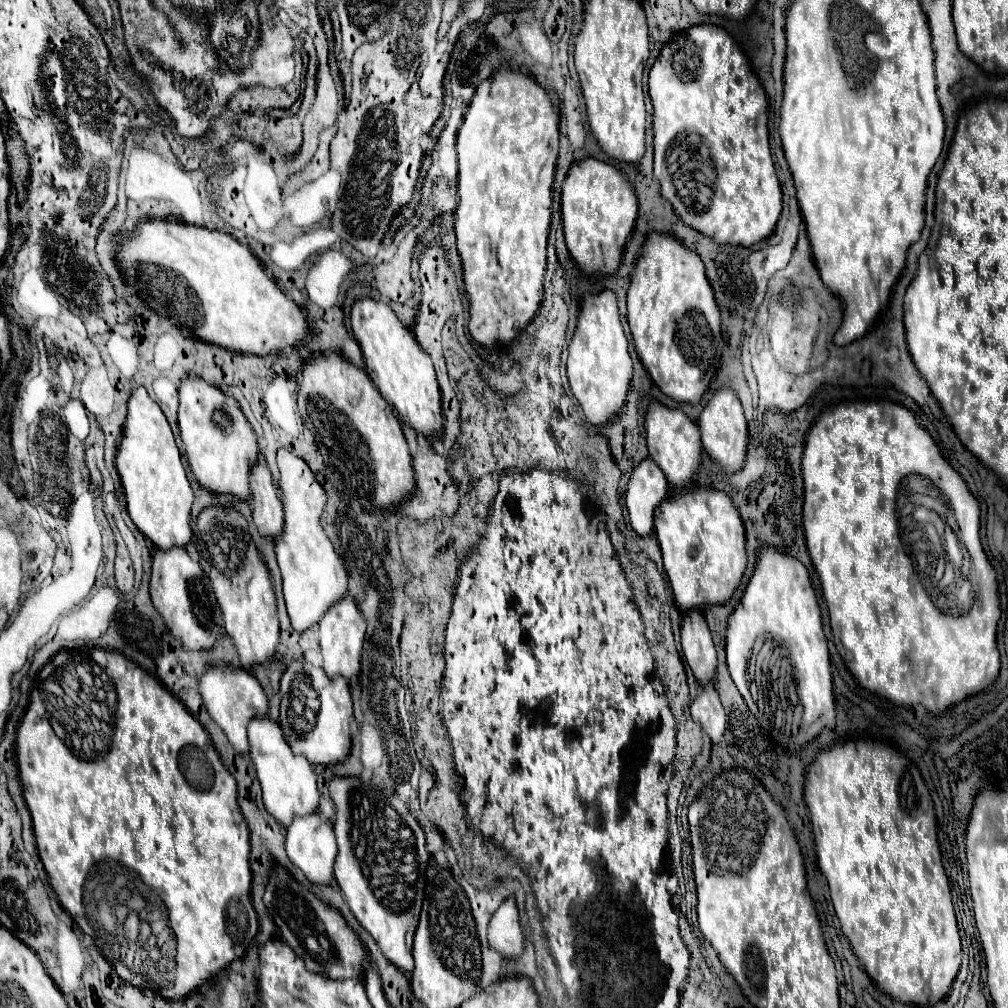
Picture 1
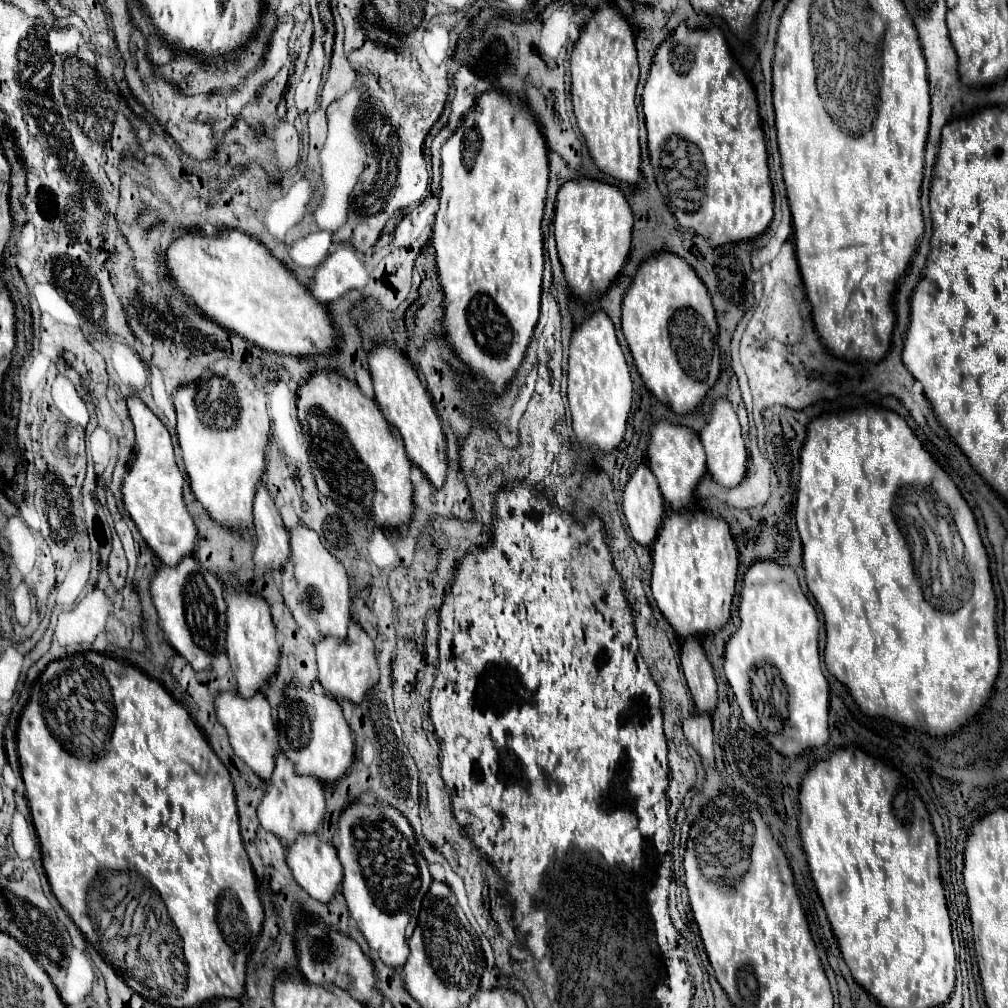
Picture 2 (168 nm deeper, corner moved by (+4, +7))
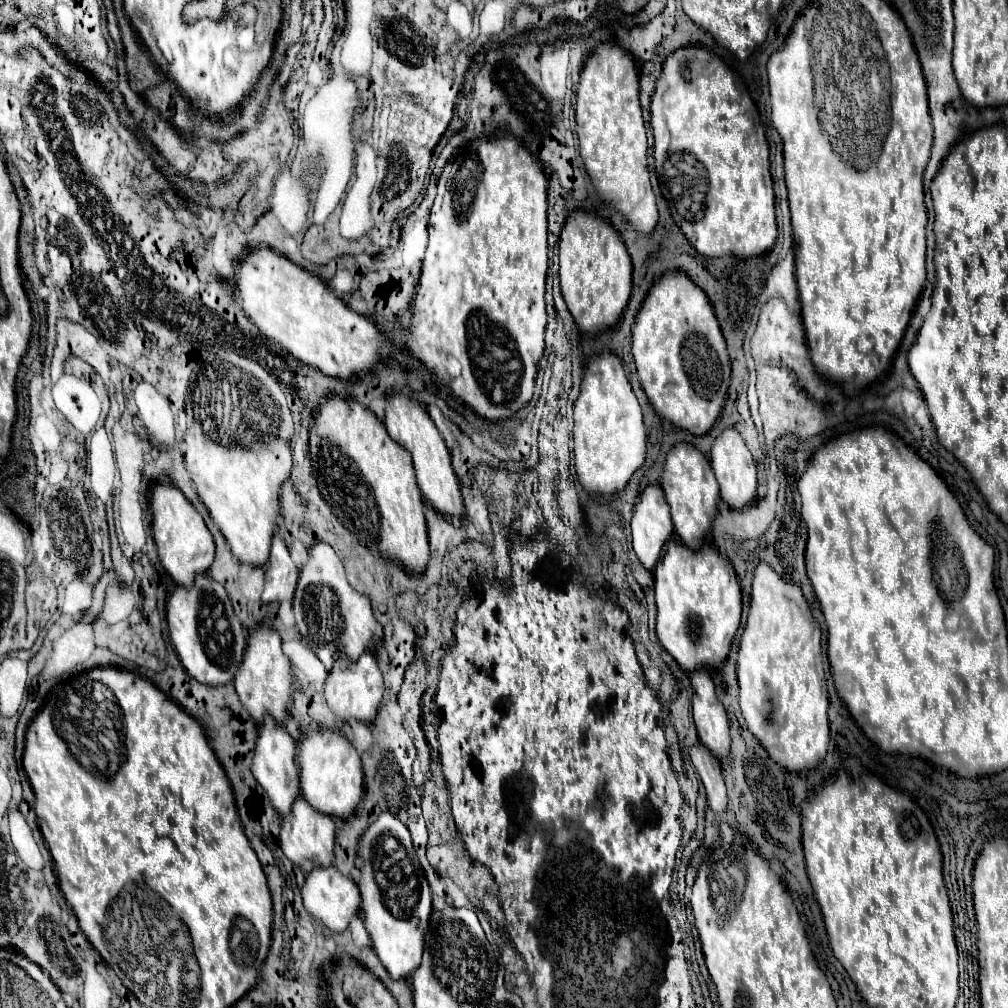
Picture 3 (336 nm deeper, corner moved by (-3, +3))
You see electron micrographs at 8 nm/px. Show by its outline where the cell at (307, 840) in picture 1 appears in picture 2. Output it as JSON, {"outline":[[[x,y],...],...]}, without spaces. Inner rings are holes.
{"outline":[[[301,834],[301,836],[297,836],[297,842],[287,848],[287,864],[289,864],[297,884],[313,900],[317,900],[321,904],[329,904],[329,900],[335,896],[335,892],[341,886],[343,866],[341,866],[339,858],[337,858],[337,850],[329,842],[323,842],[317,834]]]}

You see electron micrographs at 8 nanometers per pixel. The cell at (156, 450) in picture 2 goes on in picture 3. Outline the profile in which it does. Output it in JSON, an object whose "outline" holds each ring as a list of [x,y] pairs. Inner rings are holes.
{"outline":[[[172,480],[154,484],[150,492],[152,508],[152,534],[158,548],[160,562],[172,580],[180,586],[188,586],[192,578],[200,572],[206,572],[214,558],[214,540],[210,530],[204,524],[204,518],[190,506],[184,494],[176,488]]]}

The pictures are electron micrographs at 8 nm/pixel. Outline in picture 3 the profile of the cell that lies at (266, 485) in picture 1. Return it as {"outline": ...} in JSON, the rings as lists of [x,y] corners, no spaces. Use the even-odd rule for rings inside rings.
{"outline":[[[282,536],[272,538],[272,550],[268,564],[264,566],[264,574],[266,574],[266,586],[262,592],[264,602],[292,600],[298,582],[298,568],[292,562],[292,556]]]}

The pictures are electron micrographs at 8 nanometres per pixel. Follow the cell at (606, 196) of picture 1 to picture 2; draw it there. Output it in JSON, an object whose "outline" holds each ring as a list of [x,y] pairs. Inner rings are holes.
{"outline":[[[589,178],[561,186],[555,204],[553,234],[567,286],[581,304],[601,298],[621,272],[631,246],[631,226],[633,214],[619,188]]]}

